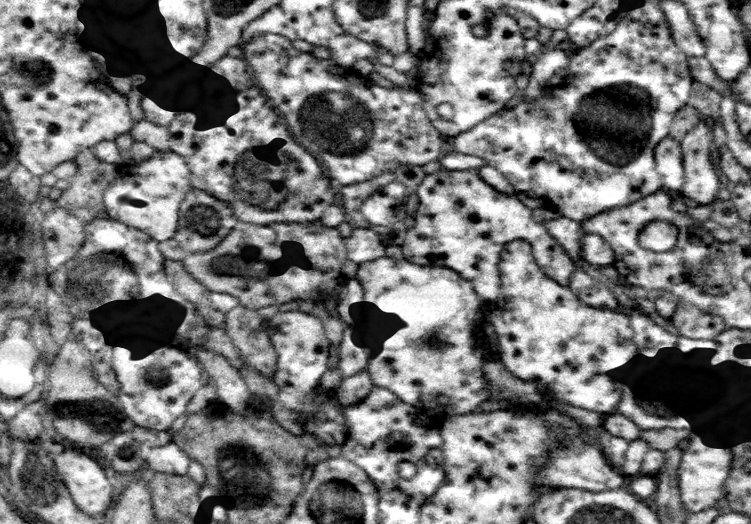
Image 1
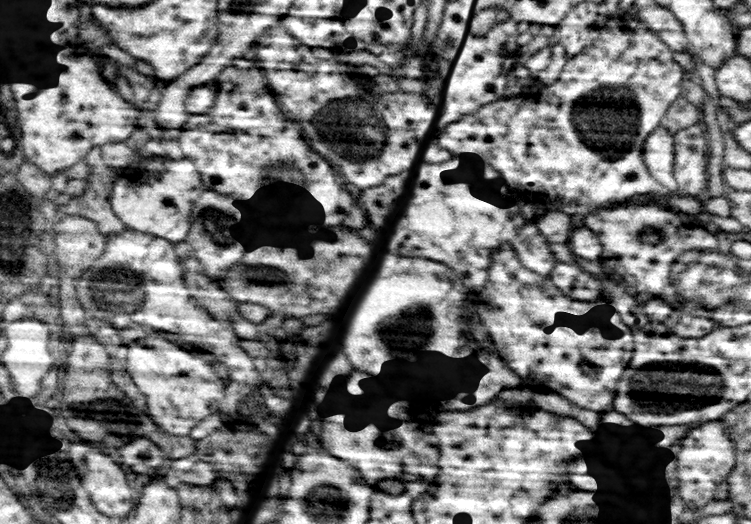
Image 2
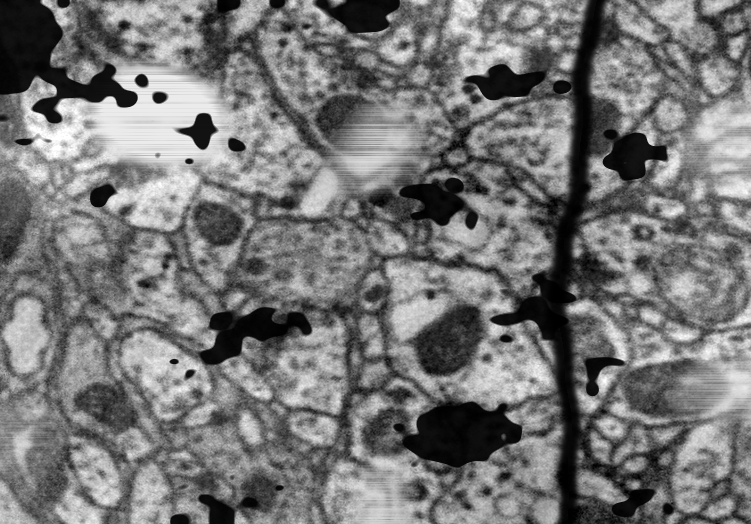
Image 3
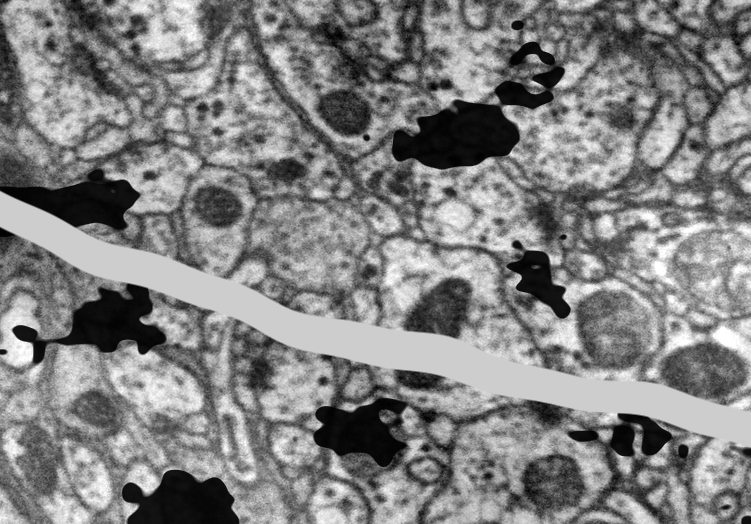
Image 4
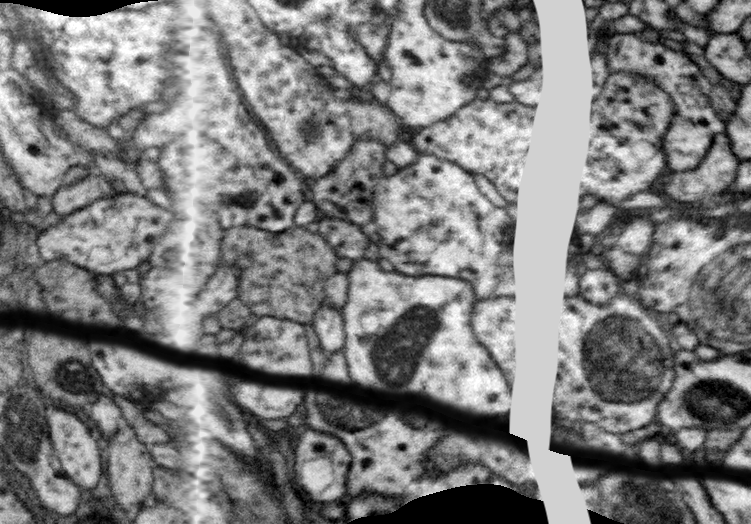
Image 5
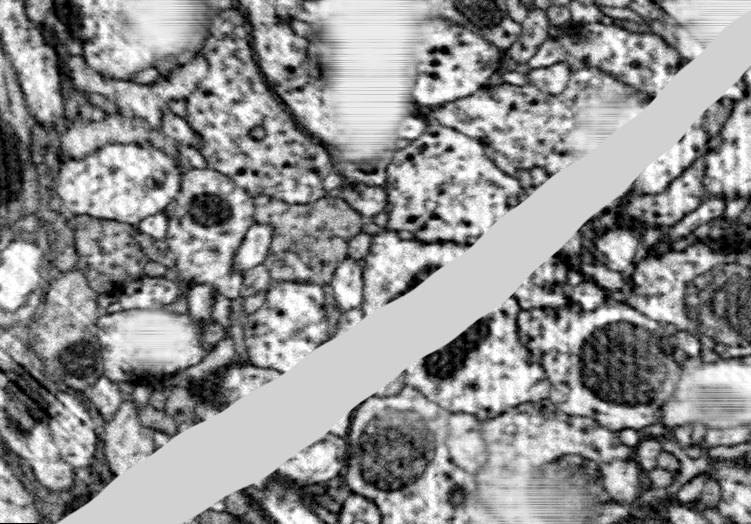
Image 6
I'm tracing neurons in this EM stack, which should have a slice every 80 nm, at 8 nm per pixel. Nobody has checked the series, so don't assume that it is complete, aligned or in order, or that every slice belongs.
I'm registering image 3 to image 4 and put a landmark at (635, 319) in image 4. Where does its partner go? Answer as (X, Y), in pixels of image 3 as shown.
(608, 336)

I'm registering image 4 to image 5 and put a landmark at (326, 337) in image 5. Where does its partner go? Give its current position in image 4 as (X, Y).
(366, 309)

